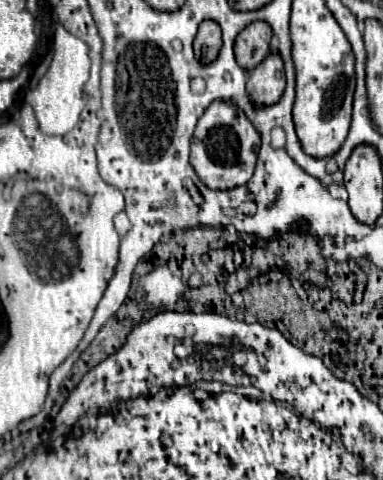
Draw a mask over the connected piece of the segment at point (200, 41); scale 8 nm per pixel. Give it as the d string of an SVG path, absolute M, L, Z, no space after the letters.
M203 21L201 27L199 27L199 33L193 41L195 57L203 65L209 65L217 59L219 49L221 49L221 29L219 29L219 25L213 23L213 21Z

